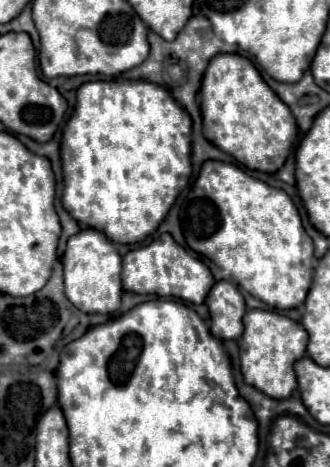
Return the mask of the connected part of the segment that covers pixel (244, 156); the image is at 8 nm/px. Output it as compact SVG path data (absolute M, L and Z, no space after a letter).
M217 55L211 59L201 85L201 115L203 115L203 135L217 145L221 151L235 157L241 165L251 171L275 173L283 167L289 157L291 145L297 139L297 123L289 107L269 89L255 65L241 55Z

